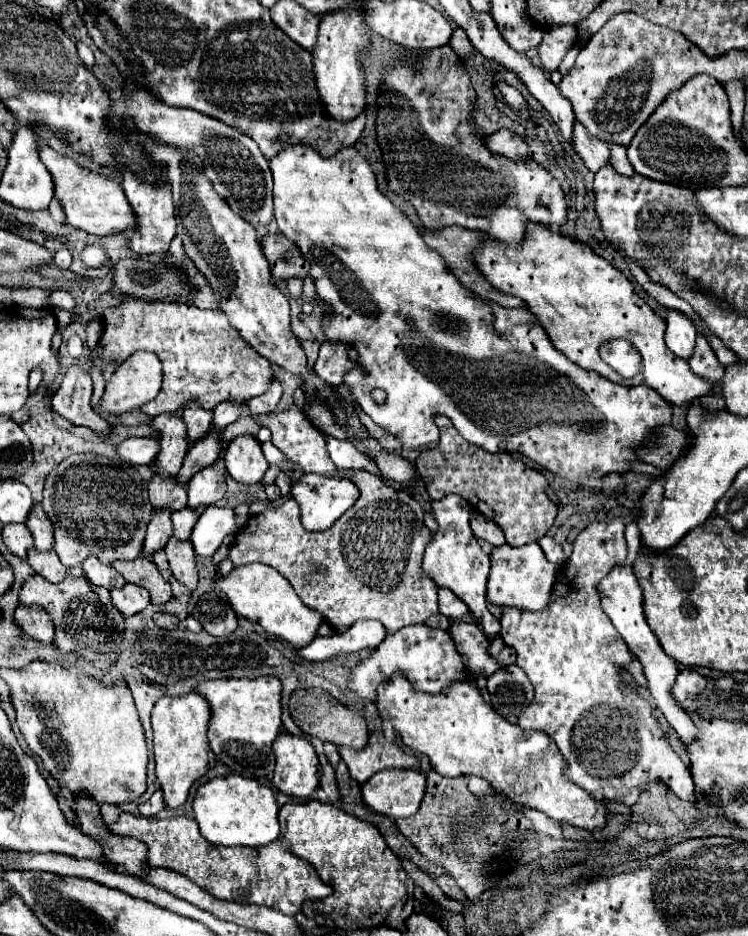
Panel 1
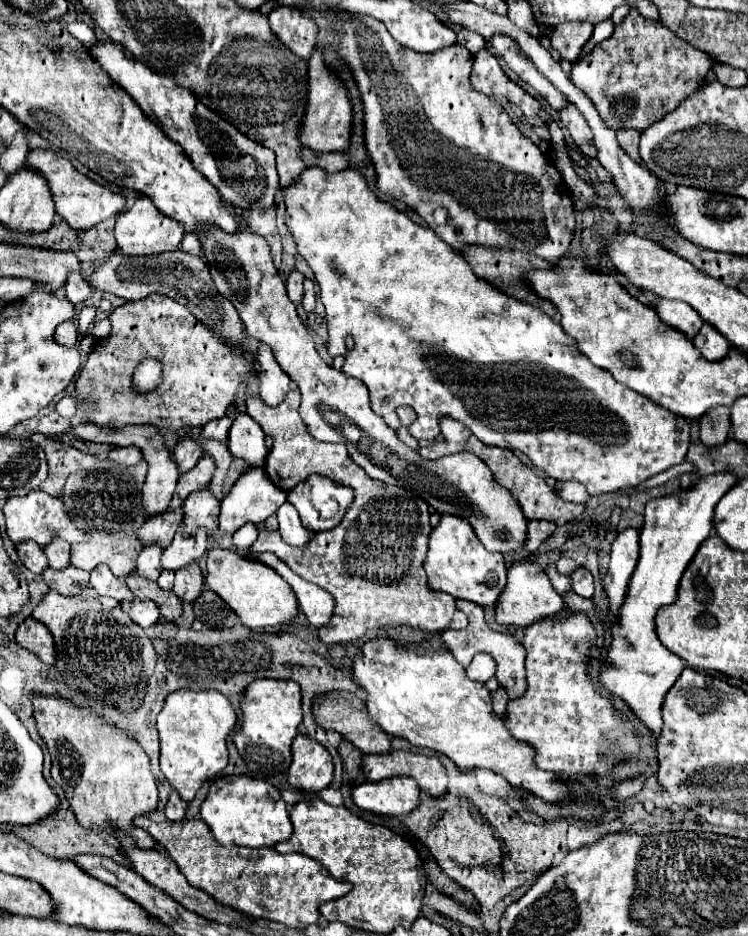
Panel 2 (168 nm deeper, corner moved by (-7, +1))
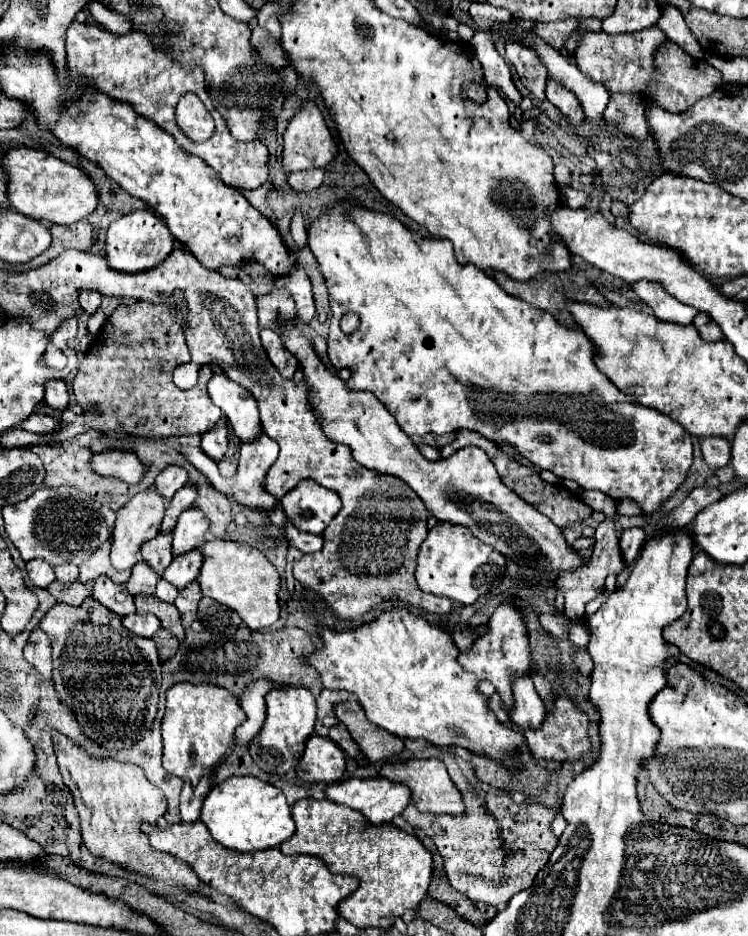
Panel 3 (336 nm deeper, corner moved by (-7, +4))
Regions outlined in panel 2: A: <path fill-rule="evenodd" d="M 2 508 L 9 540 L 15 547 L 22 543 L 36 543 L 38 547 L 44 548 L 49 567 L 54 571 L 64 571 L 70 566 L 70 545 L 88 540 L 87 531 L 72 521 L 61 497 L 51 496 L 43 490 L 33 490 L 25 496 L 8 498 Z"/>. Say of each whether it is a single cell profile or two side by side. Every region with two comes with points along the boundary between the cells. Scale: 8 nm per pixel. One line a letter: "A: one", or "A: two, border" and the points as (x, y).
A: two, border (69, 545), (62, 539), (55, 538), (44, 549)

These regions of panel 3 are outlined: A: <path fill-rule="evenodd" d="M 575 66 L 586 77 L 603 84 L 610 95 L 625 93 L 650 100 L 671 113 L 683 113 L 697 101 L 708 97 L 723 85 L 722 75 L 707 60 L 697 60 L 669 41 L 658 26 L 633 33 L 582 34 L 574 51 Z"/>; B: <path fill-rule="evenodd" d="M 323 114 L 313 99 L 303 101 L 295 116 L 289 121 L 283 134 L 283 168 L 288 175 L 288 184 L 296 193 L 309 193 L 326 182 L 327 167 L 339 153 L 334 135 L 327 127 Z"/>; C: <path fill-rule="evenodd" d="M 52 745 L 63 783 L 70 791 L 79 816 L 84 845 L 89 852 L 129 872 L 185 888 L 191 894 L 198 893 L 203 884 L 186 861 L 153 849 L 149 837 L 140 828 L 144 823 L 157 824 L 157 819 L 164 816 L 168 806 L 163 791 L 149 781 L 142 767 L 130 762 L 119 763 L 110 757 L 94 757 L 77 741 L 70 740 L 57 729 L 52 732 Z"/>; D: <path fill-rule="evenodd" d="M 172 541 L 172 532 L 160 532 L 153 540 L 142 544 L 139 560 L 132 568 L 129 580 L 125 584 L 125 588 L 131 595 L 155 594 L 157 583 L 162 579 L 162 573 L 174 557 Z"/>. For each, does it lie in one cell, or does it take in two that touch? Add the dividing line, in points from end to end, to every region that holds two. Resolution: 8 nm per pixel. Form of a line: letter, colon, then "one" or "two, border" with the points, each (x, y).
A: two, border (667, 40), (655, 53), (655, 68), (657, 72), (655, 78), (649, 84), (650, 99)
B: two, border (325, 168), (311, 167), (289, 174)
C: one
D: two, border (139, 558), (141, 557), (161, 576)

